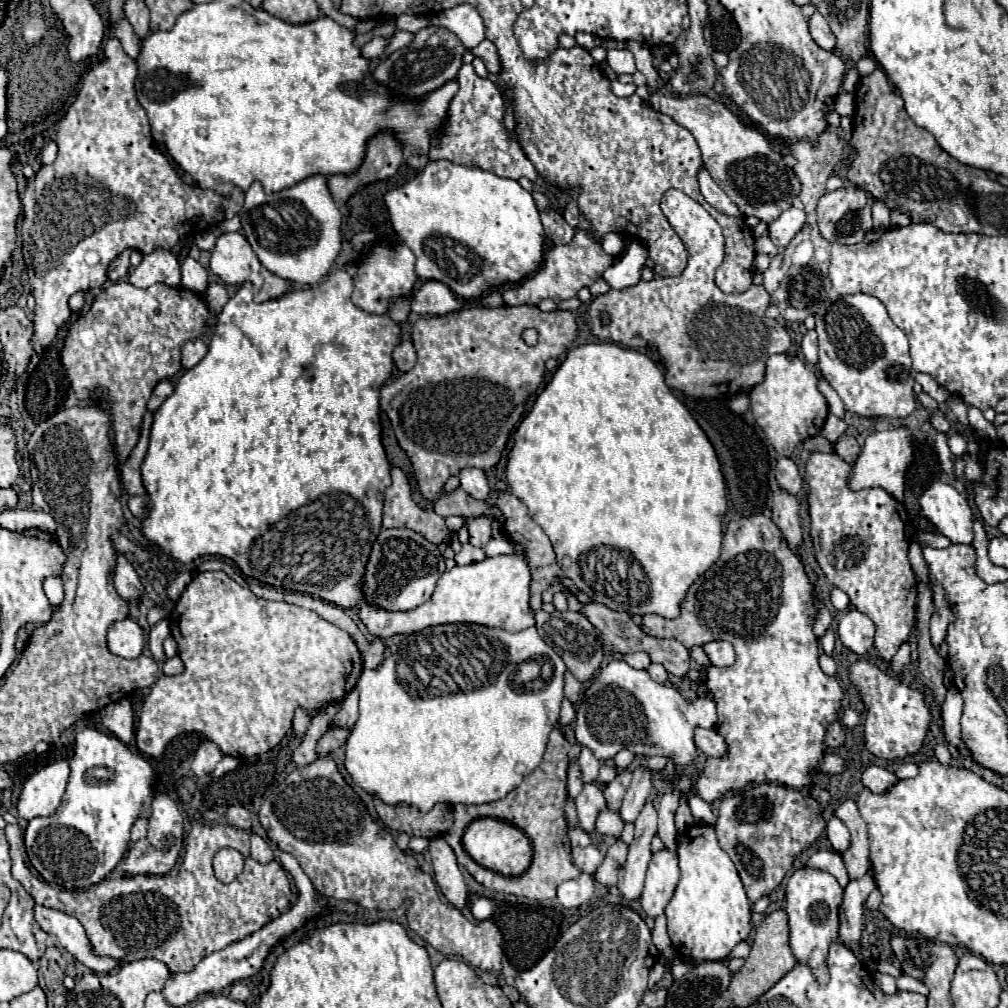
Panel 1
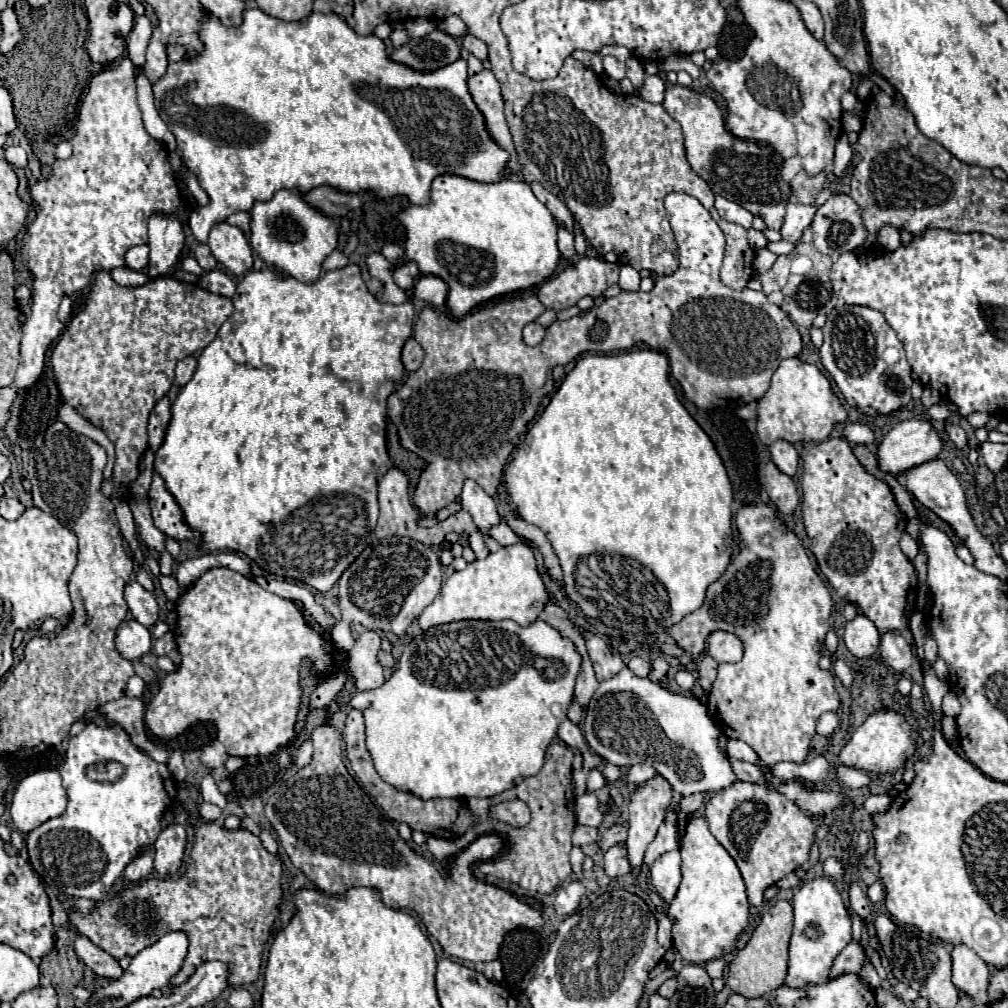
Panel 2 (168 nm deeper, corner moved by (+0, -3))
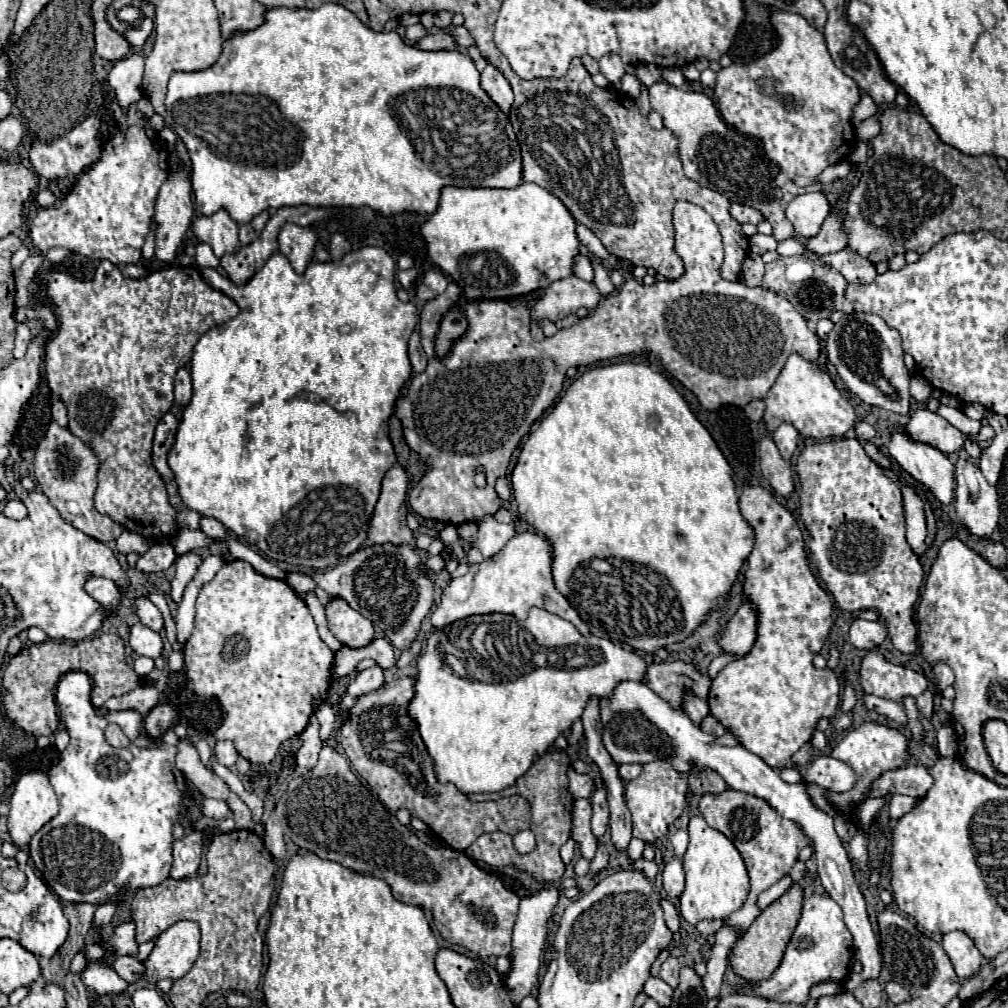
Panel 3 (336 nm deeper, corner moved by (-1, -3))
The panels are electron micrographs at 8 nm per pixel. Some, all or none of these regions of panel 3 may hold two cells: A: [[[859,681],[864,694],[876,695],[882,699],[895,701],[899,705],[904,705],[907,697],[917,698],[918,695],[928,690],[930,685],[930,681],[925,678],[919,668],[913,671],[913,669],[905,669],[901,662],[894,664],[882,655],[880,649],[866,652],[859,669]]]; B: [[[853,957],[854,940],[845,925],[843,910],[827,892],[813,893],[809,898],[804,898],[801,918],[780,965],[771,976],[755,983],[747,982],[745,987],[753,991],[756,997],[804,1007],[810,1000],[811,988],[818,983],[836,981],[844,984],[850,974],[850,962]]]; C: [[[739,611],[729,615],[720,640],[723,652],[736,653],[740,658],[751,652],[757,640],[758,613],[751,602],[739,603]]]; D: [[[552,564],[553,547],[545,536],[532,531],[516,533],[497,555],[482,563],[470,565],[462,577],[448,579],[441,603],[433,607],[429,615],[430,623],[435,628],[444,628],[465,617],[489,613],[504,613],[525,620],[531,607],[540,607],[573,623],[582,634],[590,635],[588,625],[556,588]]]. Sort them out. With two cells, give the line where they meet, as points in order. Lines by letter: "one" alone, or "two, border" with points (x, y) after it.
A: one
B: one
C: one
D: one

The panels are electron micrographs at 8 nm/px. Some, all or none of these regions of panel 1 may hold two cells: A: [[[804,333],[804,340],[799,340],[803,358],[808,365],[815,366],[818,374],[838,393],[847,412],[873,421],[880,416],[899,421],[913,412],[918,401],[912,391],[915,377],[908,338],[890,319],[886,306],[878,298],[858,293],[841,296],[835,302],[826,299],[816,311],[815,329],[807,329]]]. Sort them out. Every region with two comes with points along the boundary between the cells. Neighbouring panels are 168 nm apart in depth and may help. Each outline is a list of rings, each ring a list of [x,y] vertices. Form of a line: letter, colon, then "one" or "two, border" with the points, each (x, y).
A: two, border (815, 329), (818, 358), (815, 367)

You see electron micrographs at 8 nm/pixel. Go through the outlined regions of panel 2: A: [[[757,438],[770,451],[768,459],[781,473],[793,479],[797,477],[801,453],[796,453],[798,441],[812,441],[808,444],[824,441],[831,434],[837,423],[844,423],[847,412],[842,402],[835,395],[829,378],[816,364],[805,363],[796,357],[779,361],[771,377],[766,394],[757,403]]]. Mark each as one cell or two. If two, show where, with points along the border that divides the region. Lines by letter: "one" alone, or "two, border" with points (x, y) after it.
A: two, border (796, 445), (780, 439), (766, 447)

